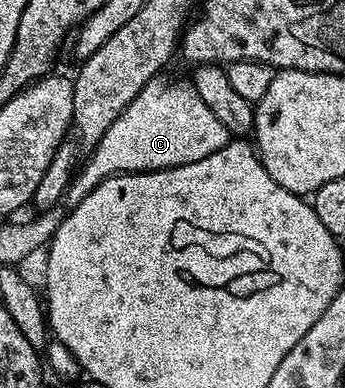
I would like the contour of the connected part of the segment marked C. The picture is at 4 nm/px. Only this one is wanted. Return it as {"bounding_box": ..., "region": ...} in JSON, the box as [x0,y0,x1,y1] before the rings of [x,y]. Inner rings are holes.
{"bounding_box":[62,75,231,206],"region":[[[162,75],[153,77],[140,95],[128,103],[120,119],[104,131],[104,139],[100,139],[98,146],[89,150],[87,157],[90,158],[87,161],[85,158],[84,164],[70,178],[70,185],[62,196],[63,206],[79,205],[101,181],[109,177],[120,173],[151,173],[157,169],[196,163],[196,159],[208,159],[208,155],[220,151],[231,140],[224,123],[208,111],[193,84],[165,81],[164,78]]]}

